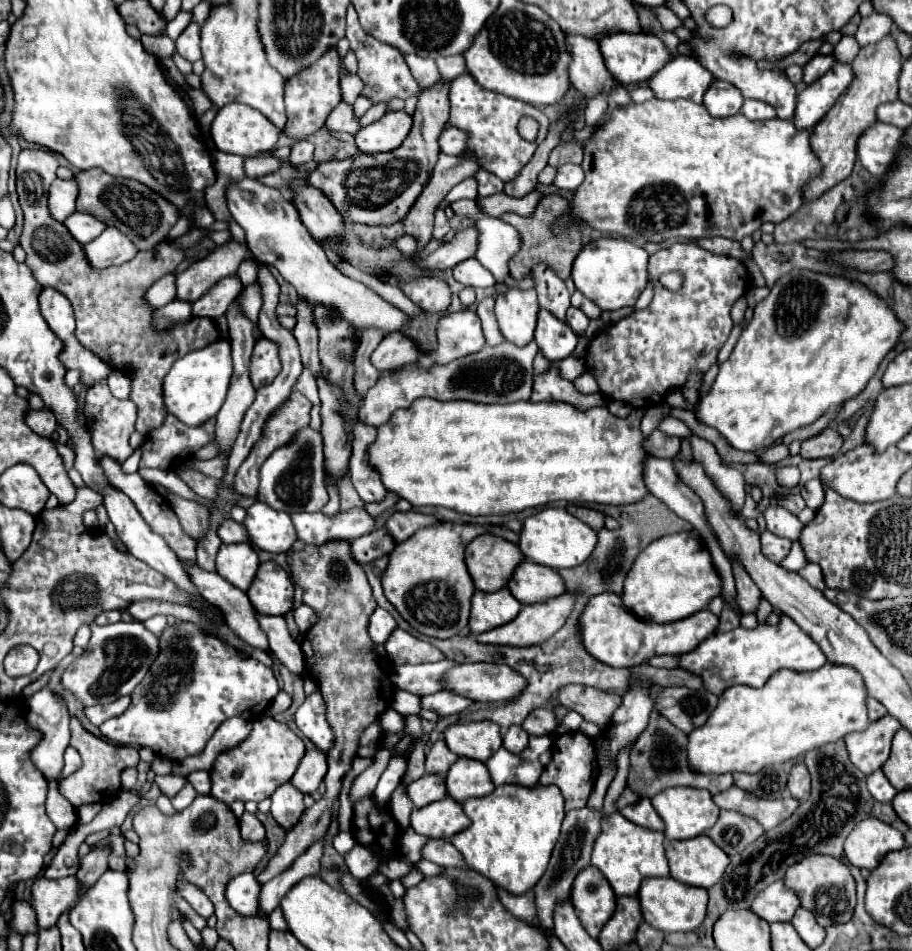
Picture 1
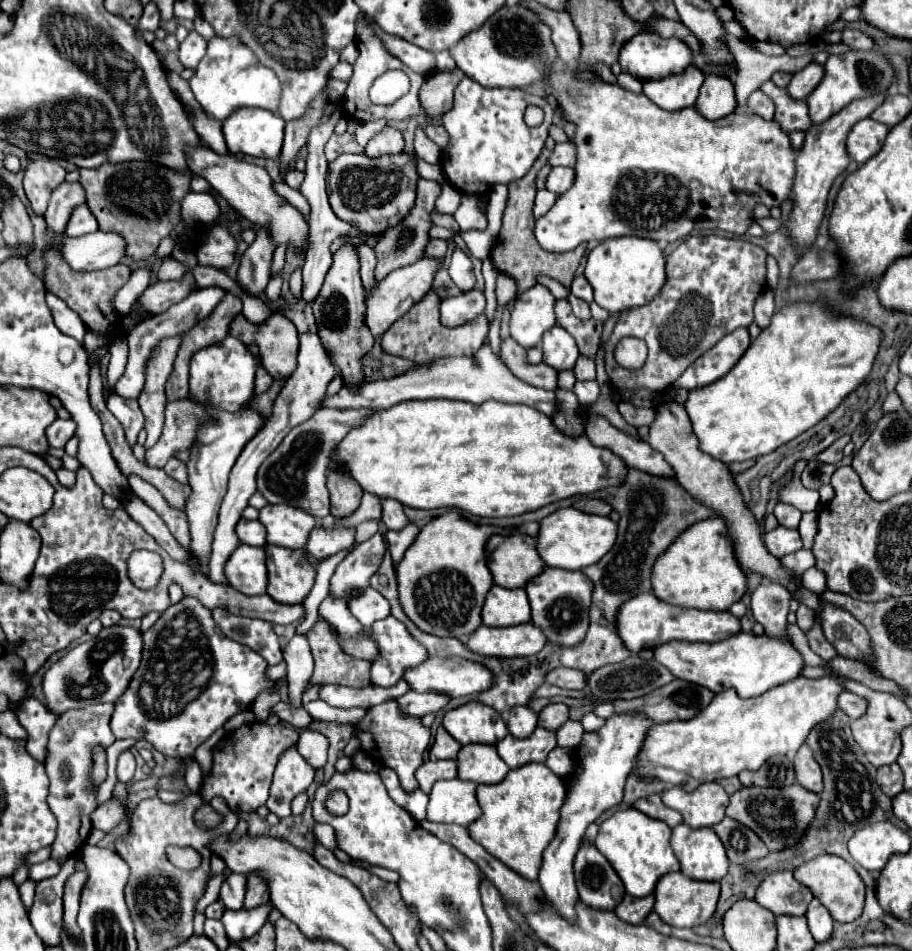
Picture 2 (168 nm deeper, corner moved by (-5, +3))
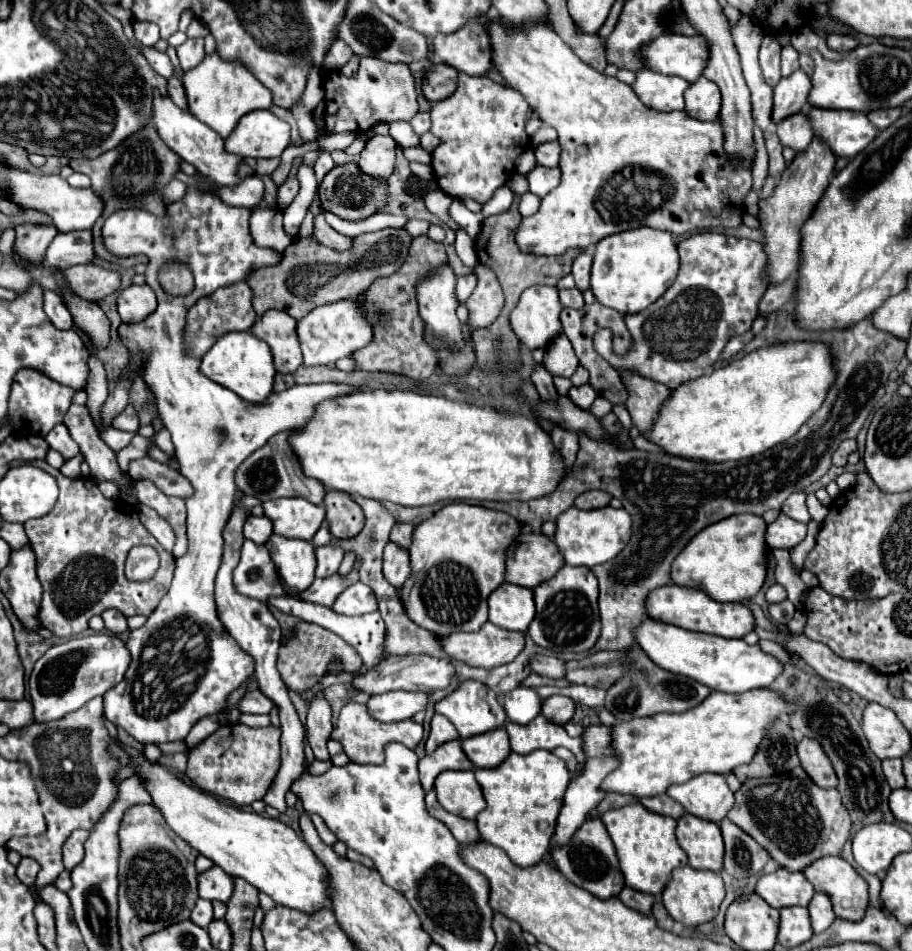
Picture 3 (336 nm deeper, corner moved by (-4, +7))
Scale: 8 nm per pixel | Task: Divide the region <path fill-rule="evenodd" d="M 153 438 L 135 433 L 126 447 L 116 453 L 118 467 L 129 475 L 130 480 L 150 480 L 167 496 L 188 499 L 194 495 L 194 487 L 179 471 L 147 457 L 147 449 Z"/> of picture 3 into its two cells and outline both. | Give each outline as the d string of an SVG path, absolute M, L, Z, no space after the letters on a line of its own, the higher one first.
M135 433L134 438L132 438L126 447L119 450L119 452L115 452L117 464L118 467L121 467L121 471L128 471L130 461L147 457L147 449L153 442L153 438Z
M149 457L132 460L128 465L126 472L130 480L150 480L155 486L167 496L175 496L182 499L188 499L194 495L194 487L190 481L184 478L179 471L170 469L167 464L163 464Z

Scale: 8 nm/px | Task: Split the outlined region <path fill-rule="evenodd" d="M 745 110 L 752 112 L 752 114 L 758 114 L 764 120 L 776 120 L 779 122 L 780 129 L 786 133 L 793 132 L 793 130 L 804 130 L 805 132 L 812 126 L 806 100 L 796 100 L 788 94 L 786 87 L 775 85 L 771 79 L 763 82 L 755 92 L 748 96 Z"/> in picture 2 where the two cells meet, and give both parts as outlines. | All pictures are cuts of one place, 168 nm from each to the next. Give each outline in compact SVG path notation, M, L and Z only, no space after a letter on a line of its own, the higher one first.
M771 79L763 82L758 90L769 96L775 103L774 120L779 122L780 129L786 133L793 132L793 130L805 132L810 129L812 123L808 115L806 100L796 100L788 94L786 87L775 85Z
M755 90L748 96L745 110L758 114L760 118L770 121L774 119L775 103L771 101L761 90Z

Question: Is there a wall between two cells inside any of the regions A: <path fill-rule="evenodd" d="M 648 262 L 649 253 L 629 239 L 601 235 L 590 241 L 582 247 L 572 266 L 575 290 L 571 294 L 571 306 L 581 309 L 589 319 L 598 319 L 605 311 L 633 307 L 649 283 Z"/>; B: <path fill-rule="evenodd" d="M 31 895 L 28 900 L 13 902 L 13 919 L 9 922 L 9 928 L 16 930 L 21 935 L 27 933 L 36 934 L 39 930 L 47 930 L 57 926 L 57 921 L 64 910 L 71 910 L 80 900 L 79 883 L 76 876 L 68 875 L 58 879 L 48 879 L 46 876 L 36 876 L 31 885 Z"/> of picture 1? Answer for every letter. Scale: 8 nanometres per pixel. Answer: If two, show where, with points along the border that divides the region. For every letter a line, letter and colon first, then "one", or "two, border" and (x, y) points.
A: two, border (575, 290), (579, 290), (603, 311)
B: two, border (28, 899), (34, 913), (34, 924), (38, 930)

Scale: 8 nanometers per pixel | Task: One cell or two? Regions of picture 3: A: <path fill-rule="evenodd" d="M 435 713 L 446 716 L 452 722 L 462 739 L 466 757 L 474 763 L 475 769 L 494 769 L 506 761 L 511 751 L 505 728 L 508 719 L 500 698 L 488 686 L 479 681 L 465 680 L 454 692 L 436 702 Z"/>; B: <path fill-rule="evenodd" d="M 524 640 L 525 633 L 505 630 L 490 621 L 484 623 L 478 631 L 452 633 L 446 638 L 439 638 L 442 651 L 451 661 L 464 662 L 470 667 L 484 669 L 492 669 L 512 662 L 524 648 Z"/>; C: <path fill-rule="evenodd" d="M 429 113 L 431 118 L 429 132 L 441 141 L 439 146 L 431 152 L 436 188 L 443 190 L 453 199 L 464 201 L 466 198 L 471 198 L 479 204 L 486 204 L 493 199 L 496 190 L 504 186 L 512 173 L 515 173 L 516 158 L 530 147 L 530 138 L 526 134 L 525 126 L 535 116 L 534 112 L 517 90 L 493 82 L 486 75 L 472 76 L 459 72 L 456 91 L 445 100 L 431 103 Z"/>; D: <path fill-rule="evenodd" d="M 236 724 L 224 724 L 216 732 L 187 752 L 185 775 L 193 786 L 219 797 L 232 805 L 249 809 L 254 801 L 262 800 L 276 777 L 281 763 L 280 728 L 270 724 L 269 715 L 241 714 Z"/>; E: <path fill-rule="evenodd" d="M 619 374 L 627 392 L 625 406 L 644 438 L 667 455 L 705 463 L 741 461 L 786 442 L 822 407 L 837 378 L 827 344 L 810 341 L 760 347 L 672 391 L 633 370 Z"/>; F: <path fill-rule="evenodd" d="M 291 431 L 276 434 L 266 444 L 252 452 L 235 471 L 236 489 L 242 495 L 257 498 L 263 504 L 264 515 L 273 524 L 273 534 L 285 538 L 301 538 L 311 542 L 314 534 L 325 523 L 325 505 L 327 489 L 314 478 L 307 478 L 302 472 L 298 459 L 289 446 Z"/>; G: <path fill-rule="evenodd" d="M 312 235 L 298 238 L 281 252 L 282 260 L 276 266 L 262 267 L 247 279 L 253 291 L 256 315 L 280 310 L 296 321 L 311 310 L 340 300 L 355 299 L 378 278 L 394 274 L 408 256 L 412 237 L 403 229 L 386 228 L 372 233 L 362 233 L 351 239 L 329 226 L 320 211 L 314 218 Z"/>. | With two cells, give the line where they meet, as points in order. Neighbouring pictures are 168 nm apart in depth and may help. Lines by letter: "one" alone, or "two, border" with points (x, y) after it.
A: two, border (504, 726), (502, 725), (489, 732), (475, 733), (462, 739)
B: one
C: one
D: two, border (239, 723), (251, 727), (271, 725)
E: two, border (670, 391), (659, 407), (653, 424), (641, 431)
F: two, border (262, 502), (279, 497), (299, 496), (322, 505)
G: two, border (311, 236), (313, 235), (327, 247), (332, 248), (347, 248), (350, 245), (351, 239)

